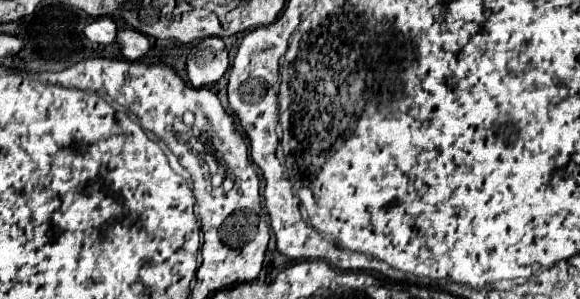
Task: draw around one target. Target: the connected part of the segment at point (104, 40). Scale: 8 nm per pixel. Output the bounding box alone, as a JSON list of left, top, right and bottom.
[83,16,117,44]

